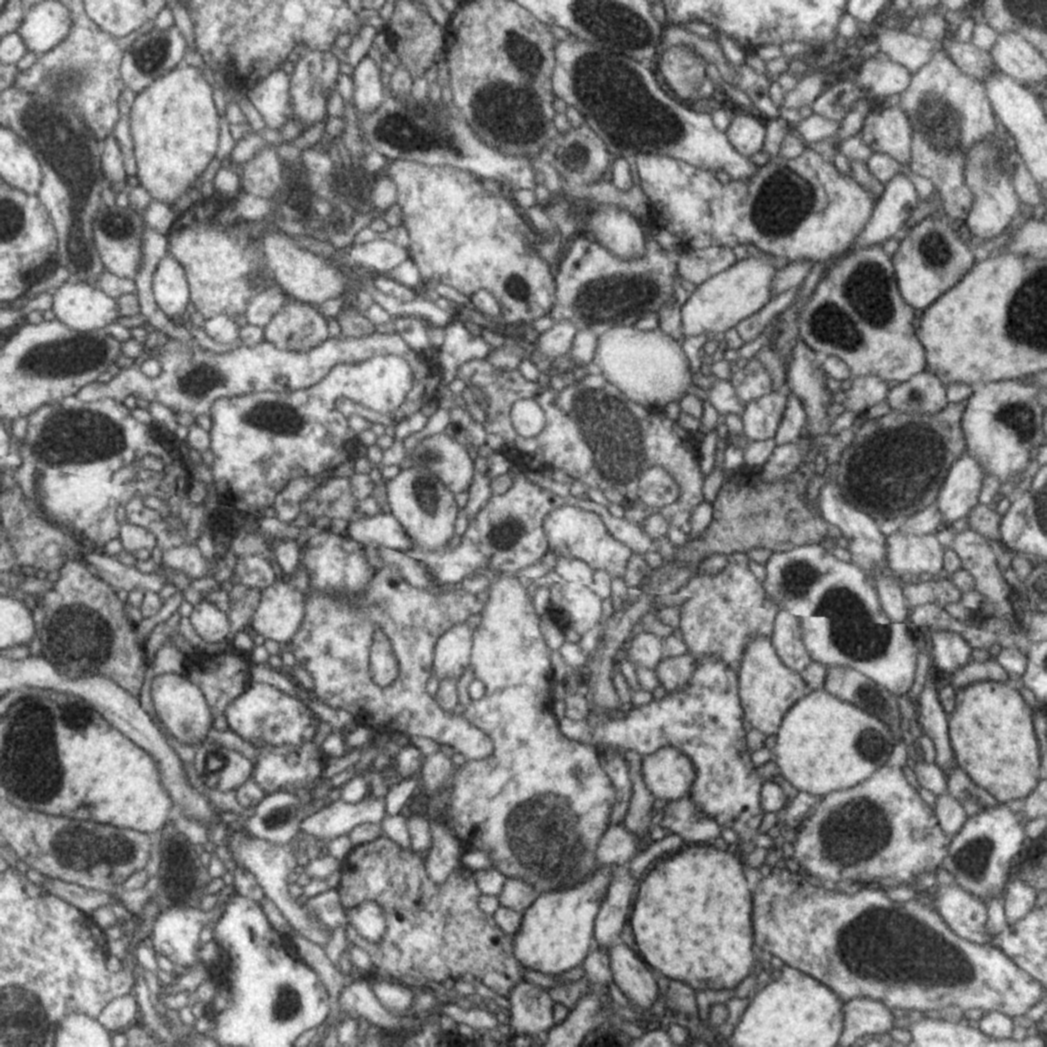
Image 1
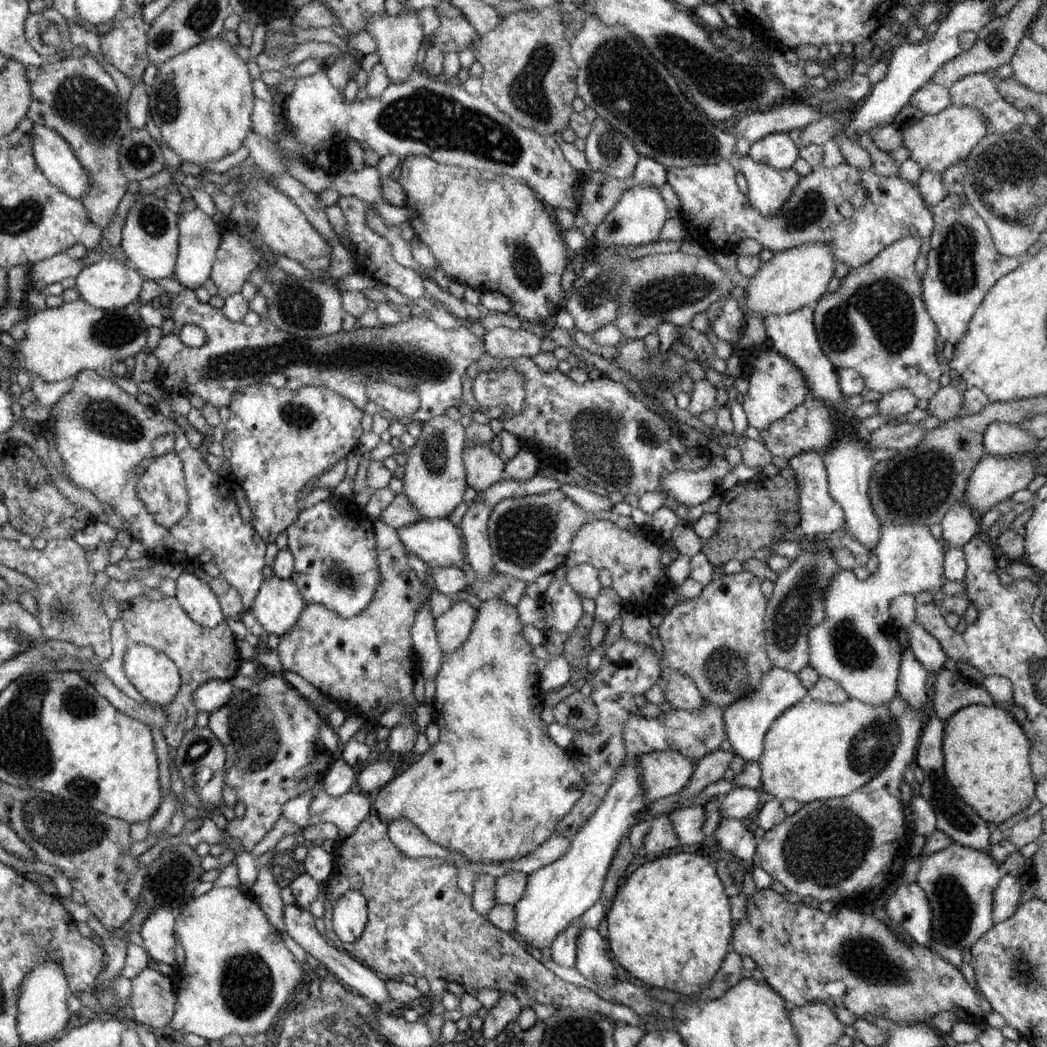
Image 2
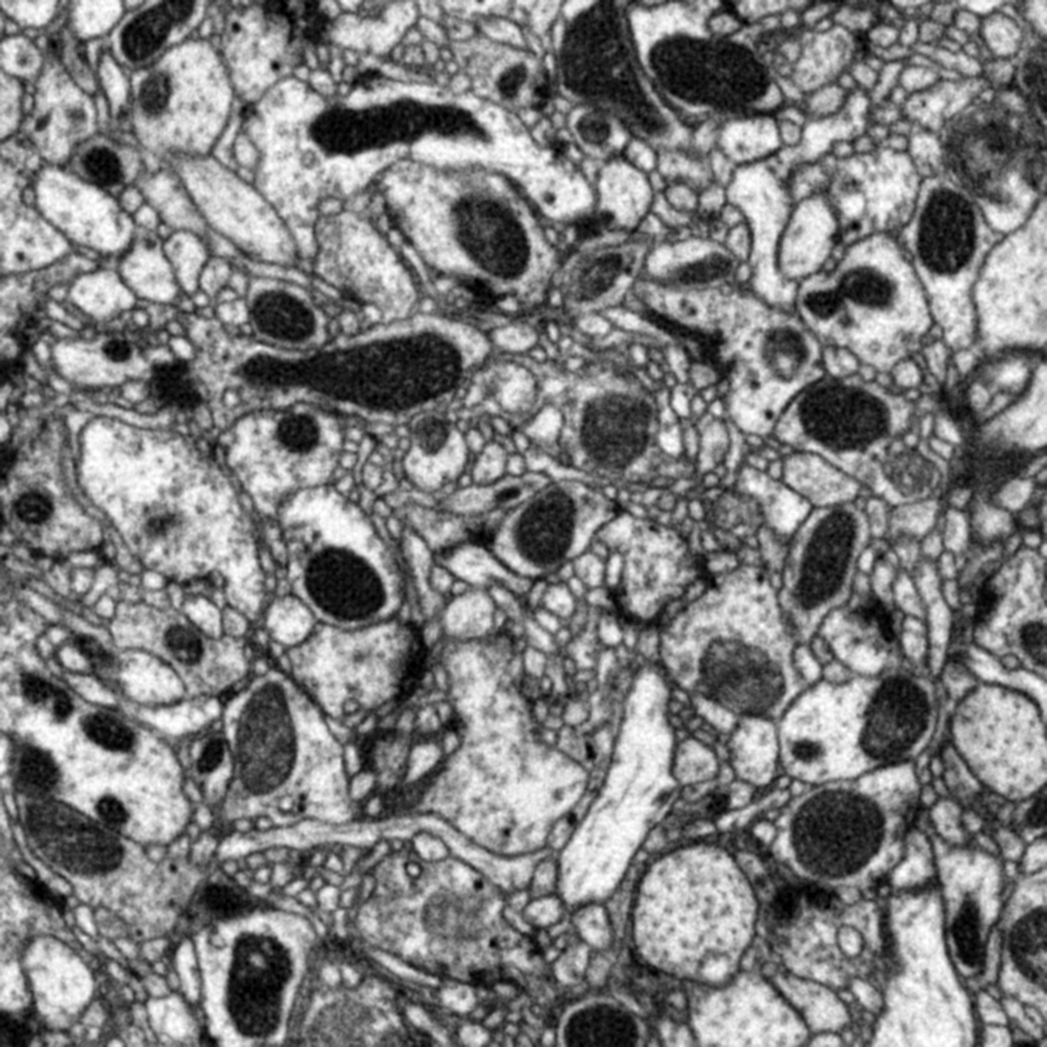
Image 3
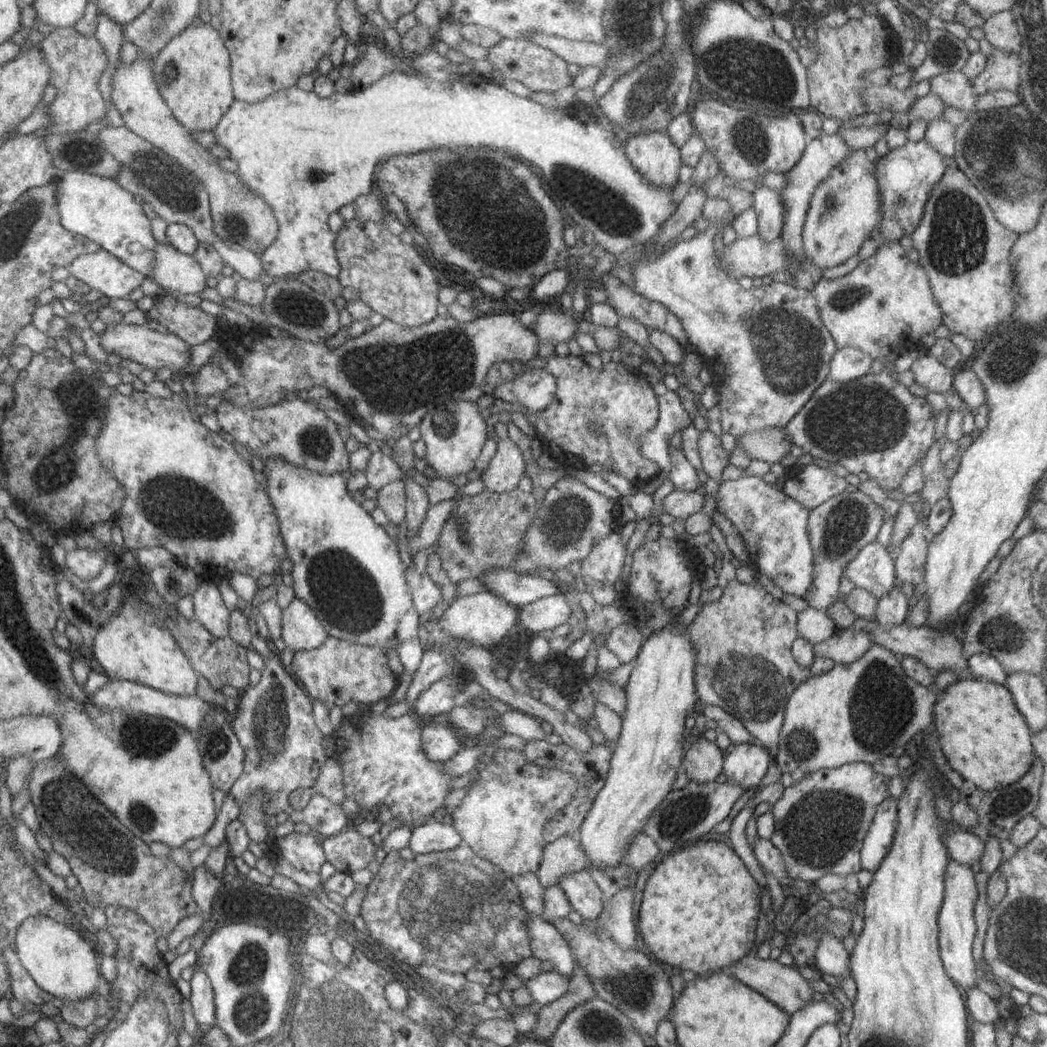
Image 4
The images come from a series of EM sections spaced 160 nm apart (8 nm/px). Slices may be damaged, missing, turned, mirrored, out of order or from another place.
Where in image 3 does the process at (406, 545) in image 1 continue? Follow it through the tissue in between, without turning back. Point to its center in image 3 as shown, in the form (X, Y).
(472, 563)

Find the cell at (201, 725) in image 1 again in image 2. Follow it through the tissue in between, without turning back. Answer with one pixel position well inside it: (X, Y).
(156, 676)

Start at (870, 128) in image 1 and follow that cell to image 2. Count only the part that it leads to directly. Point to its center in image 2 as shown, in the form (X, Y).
(935, 143)

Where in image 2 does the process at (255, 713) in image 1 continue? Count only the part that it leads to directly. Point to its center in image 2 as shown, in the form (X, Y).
(214, 695)

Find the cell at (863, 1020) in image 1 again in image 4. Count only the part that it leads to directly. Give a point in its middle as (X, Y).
(784, 986)

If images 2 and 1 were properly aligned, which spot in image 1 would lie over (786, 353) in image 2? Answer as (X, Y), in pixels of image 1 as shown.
(770, 340)

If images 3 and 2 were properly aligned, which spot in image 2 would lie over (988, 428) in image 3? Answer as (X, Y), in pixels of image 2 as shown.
(992, 450)

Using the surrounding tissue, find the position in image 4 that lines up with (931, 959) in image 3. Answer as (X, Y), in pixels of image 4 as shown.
(916, 943)

